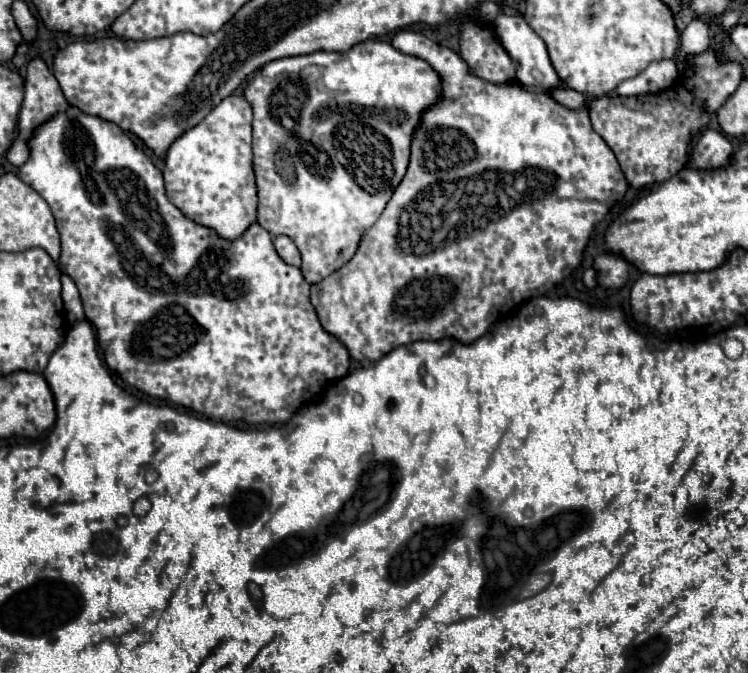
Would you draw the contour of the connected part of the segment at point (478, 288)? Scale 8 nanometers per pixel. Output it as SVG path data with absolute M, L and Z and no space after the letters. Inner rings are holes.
M408 30L398 32L392 38L392 46L396 50L400 50L402 54L410 54L410 56L426 60L436 70L436 74L440 76L442 96L430 108L426 108L422 112L420 124L418 124L418 128L414 130L414 136L412 136L408 170L406 170L402 182L398 184L398 188L394 190L394 194L392 194L390 202L386 204L386 208L384 208L382 216L378 218L378 222L364 232L352 260L348 264L344 264L342 268L338 268L336 272L332 272L322 282L312 284L310 300L312 300L312 306L316 308L316 314L320 318L322 328L328 334L332 334L334 338L338 338L346 346L350 358L354 358L358 362L360 362L360 354L366 360L376 362L376 360L380 360L380 356L388 354L390 350L394 350L398 346L412 344L416 340L440 340L440 338L446 338L446 336L454 336L460 342L472 342L472 340L484 336L488 332L488 328L500 316L508 316L510 310L520 306L526 298L534 298L534 296L540 296L540 294L544 296L552 286L560 284L572 272L572 268L576 268L582 262L582 254L584 254L584 248L586 248L586 244L590 240L590 234L592 234L594 226L608 214L610 206L614 206L626 194L626 188L628 188L626 178L624 178L624 174L622 174L622 170L618 166L618 160L616 160L614 152L594 132L586 108L570 110L570 108L558 104L550 94L536 92L536 90L526 90L518 82L506 82L506 84L486 82L486 80L478 78L476 74L472 74L468 64L456 52L432 42L430 38L426 38L424 34L418 34L418 32L408 32ZM488 170L504 172L502 176L504 176L504 182L508 182L508 184L454 184L454 182L460 182L460 180L480 178ZM408 210L416 212L416 224L406 224L408 226L406 232L412 232L414 226L416 226L416 236L410 236L410 234L400 236L402 222L404 222L402 216L408 214Z

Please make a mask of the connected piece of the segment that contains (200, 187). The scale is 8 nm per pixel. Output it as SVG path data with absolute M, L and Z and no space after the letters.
M232 94L224 98L200 124L186 130L180 138L176 138L168 152L166 152L166 166L164 166L164 182L166 194L172 204L176 204L188 218L196 220L198 224L214 228L220 236L234 240L244 234L244 230L256 222L256 182L252 170L252 108L250 104Z

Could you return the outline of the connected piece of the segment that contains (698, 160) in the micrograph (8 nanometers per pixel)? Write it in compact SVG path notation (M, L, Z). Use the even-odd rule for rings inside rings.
M712 128L702 130L694 144L694 152L690 156L690 166L692 168L702 168L702 170L712 170L712 168L722 168L728 164L732 156L732 144L728 138Z

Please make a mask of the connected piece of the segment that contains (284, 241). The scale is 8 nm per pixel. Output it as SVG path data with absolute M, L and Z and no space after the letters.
M276 236L274 238L274 246L276 246L276 252L278 256L286 262L286 264L292 264L292 266L300 266L300 252L296 248L296 244L288 238L288 236Z

